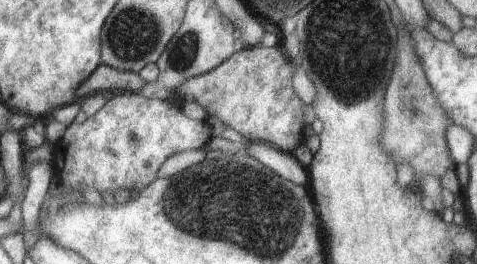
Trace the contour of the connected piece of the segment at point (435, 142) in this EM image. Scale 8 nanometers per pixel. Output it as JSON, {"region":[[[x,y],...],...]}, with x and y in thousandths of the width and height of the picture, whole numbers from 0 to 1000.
{"region":[[[851,102],[839,106],[832,114],[832,136],[830,242],[805,367],[805,485],[797,508],[797,553],[830,625],[855,614],[864,629],[866,701],[878,712],[885,667],[906,659],[922,678],[943,636],[956,636],[935,538],[935,492],[950,462],[948,447],[939,447],[935,417],[922,402],[910,341],[893,303],[885,235],[868,189],[860,114]]]}

